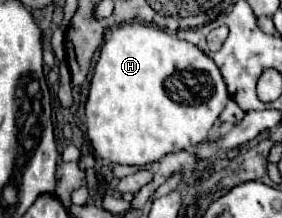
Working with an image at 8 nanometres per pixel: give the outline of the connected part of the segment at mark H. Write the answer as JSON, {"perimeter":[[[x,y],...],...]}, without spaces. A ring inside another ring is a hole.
{"perimeter":[[[122,24],[110,30],[94,68],[86,100],[88,142],[94,154],[112,164],[146,166],[162,160],[166,154],[194,148],[204,142],[228,100],[230,94],[218,66],[198,46],[170,36],[158,26]]]}

